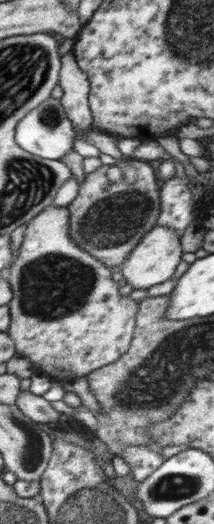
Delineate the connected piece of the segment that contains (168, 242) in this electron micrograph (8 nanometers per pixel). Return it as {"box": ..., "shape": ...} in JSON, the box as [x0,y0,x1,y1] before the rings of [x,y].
{"box":[117,226,180,289],"shape":[[[160,226],[152,228],[148,233],[141,237],[140,243],[134,247],[129,253],[128,259],[117,267],[117,273],[126,280],[126,283],[134,289],[148,289],[152,285],[158,285],[162,281],[166,281],[178,261],[180,261],[180,247],[178,247],[178,237],[176,237],[176,229],[169,226]]]}

